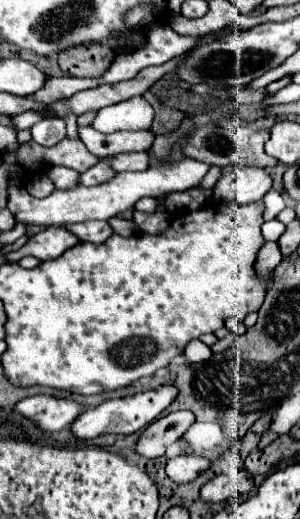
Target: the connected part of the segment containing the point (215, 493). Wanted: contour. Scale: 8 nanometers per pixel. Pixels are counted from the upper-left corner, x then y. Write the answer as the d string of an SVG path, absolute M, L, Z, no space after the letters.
M225 475L213 477L211 481L207 481L207 483L201 487L201 499L207 501L207 503L225 501L225 497L223 497L223 487L225 487L225 483L227 483L227 477L225 477Z

